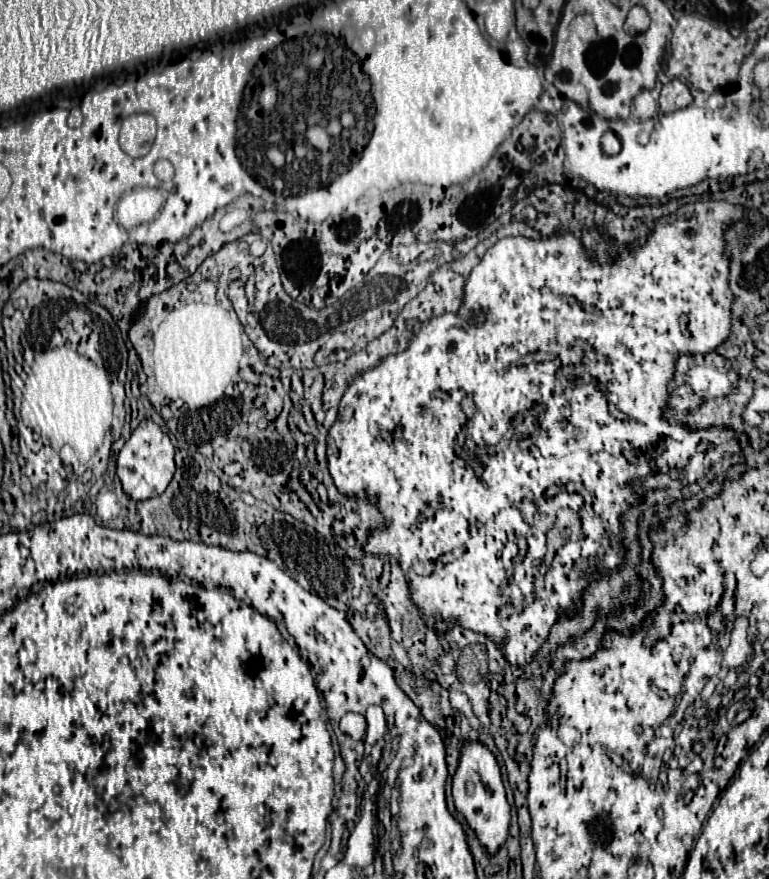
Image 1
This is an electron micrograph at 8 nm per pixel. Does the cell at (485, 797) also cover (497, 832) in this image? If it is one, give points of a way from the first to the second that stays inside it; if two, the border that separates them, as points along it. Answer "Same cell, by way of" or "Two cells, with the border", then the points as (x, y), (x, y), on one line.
Same cell, by way of (493, 813)

